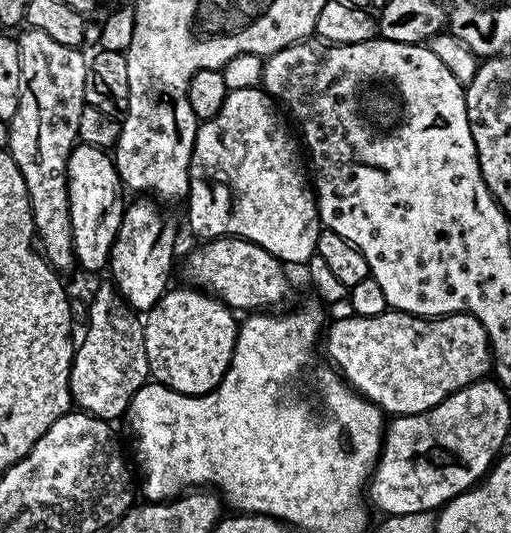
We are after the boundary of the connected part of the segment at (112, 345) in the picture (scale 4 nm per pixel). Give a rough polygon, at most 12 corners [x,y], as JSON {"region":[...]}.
{"region":[[99,287],[78,340],[71,397],[126,416],[151,370],[143,323]]}

